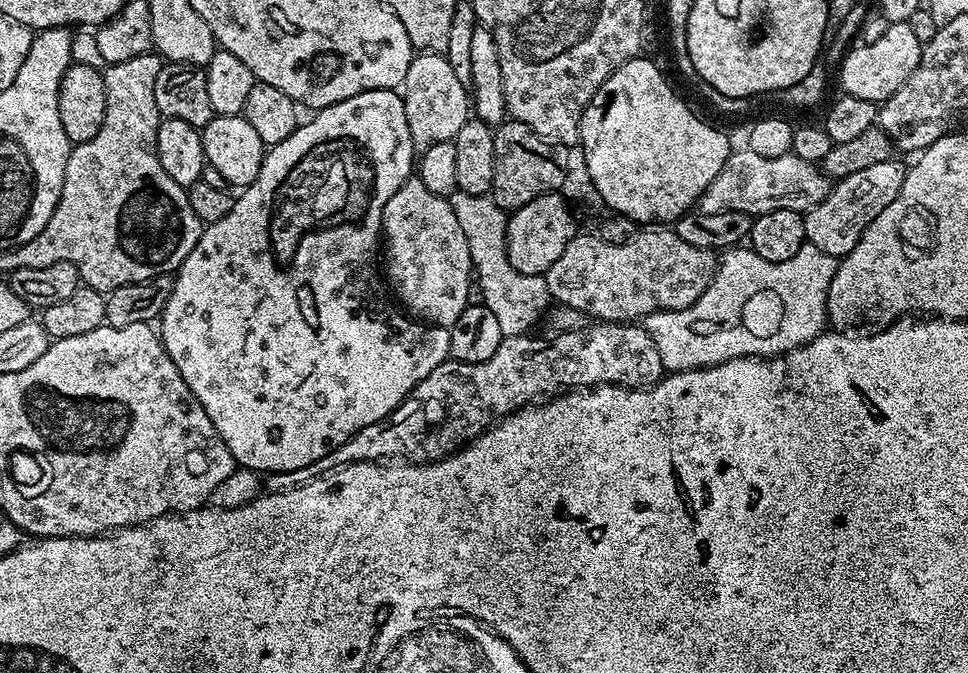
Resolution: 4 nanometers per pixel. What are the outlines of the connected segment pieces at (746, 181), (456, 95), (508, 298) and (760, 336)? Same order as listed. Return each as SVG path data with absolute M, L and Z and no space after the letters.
M744 146L741 152L733 151L729 155L722 170L718 170L718 178L700 195L698 208L706 214L738 210L753 218L770 214L770 210L794 210L803 214L826 198L829 187L829 177L815 164L791 154L762 158L762 154L754 154Z
M436 54L431 59L433 70L440 72L440 80L432 80L428 84L428 68L420 61L423 59L413 58L402 85L406 122L410 122L410 134L417 150L429 148L443 140L455 141L458 130L462 130L470 118L469 89L454 80L454 70L450 70L450 62L443 55Z
M459 190L452 193L450 203L458 218L458 226L462 226L462 234L466 234L466 246L470 246L470 258L478 288L480 284L479 299L495 314L504 336L531 333L532 327L539 322L540 315L543 317L549 311L548 282L544 276L518 274L518 270L514 270L514 266L510 264L506 246L508 216L505 209L499 208L491 195L475 196Z
M807 242L794 258L786 258L786 262L766 262L766 258L758 258L758 254L748 246L729 248L719 257L716 277L710 286L706 286L696 304L682 310L652 312L643 317L642 326L650 338L654 338L654 346L658 346L658 354L668 372L709 368L711 364L721 364L739 356L783 356L825 331L828 291L837 263L837 257Z

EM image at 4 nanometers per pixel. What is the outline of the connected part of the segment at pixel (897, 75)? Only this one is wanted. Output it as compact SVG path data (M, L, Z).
M889 24L886 34L882 38L869 44L857 43L857 48L852 48L844 56L844 61L840 64L840 84L843 95L853 96L854 98L866 98L883 102L889 100L914 74L914 66L918 66L920 61L920 49L922 45L907 24Z

